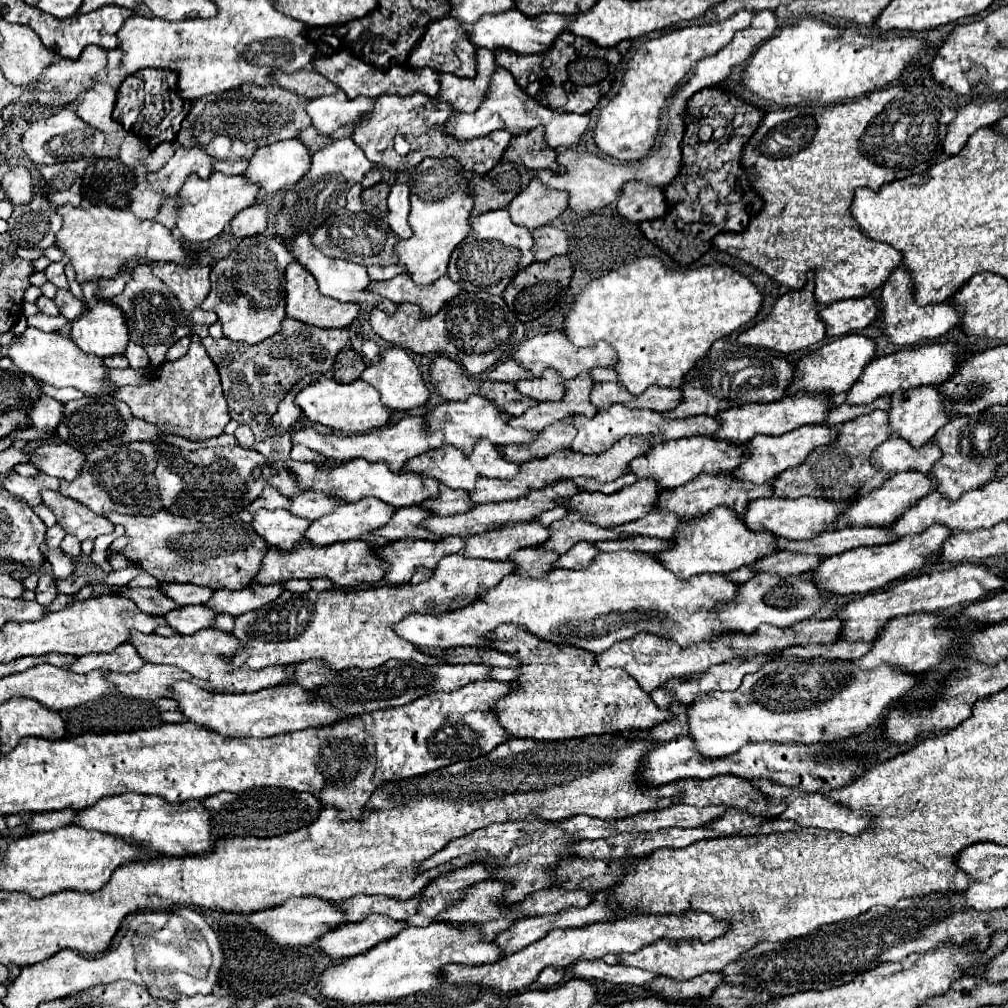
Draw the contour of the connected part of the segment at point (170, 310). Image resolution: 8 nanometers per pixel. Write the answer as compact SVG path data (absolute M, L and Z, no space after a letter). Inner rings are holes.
M138 265L136 269L132 269L130 275L132 277L126 283L126 289L120 295L116 295L112 299L112 303L116 303L122 309L124 317L126 317L126 323L130 325L128 327L130 341L134 341L136 345L146 349L152 365L160 367L166 361L166 351L178 339L182 339L186 335L192 335L192 333L196 333L198 337L209 336L209 326L192 325L192 321L186 319L186 315L180 309L180 303L176 301L174 293L152 273L150 265ZM136 317L138 317L138 321L136 321Z

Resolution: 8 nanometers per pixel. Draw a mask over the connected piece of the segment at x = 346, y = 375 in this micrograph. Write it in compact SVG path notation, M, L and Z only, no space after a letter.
M346 347L334 361L334 379L340 383L352 383L360 377L364 369L366 369L364 359L356 351Z

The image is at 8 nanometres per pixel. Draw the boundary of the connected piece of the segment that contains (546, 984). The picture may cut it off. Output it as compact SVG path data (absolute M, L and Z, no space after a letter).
M546 967L546 969L540 971L540 975L536 979L536 985L542 987L542 989L550 989L550 987L562 983L564 977L566 977L564 969L560 969L560 967Z

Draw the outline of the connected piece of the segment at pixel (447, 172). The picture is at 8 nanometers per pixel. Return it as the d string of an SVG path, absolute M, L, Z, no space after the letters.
M426 157L416 165L408 179L410 187L410 217L408 223L414 235L408 241L398 241L396 253L400 263L408 267L408 273L416 283L428 285L446 275L448 261L456 245L468 235L470 213L472 213L472 187L464 177L464 167L454 157Z

